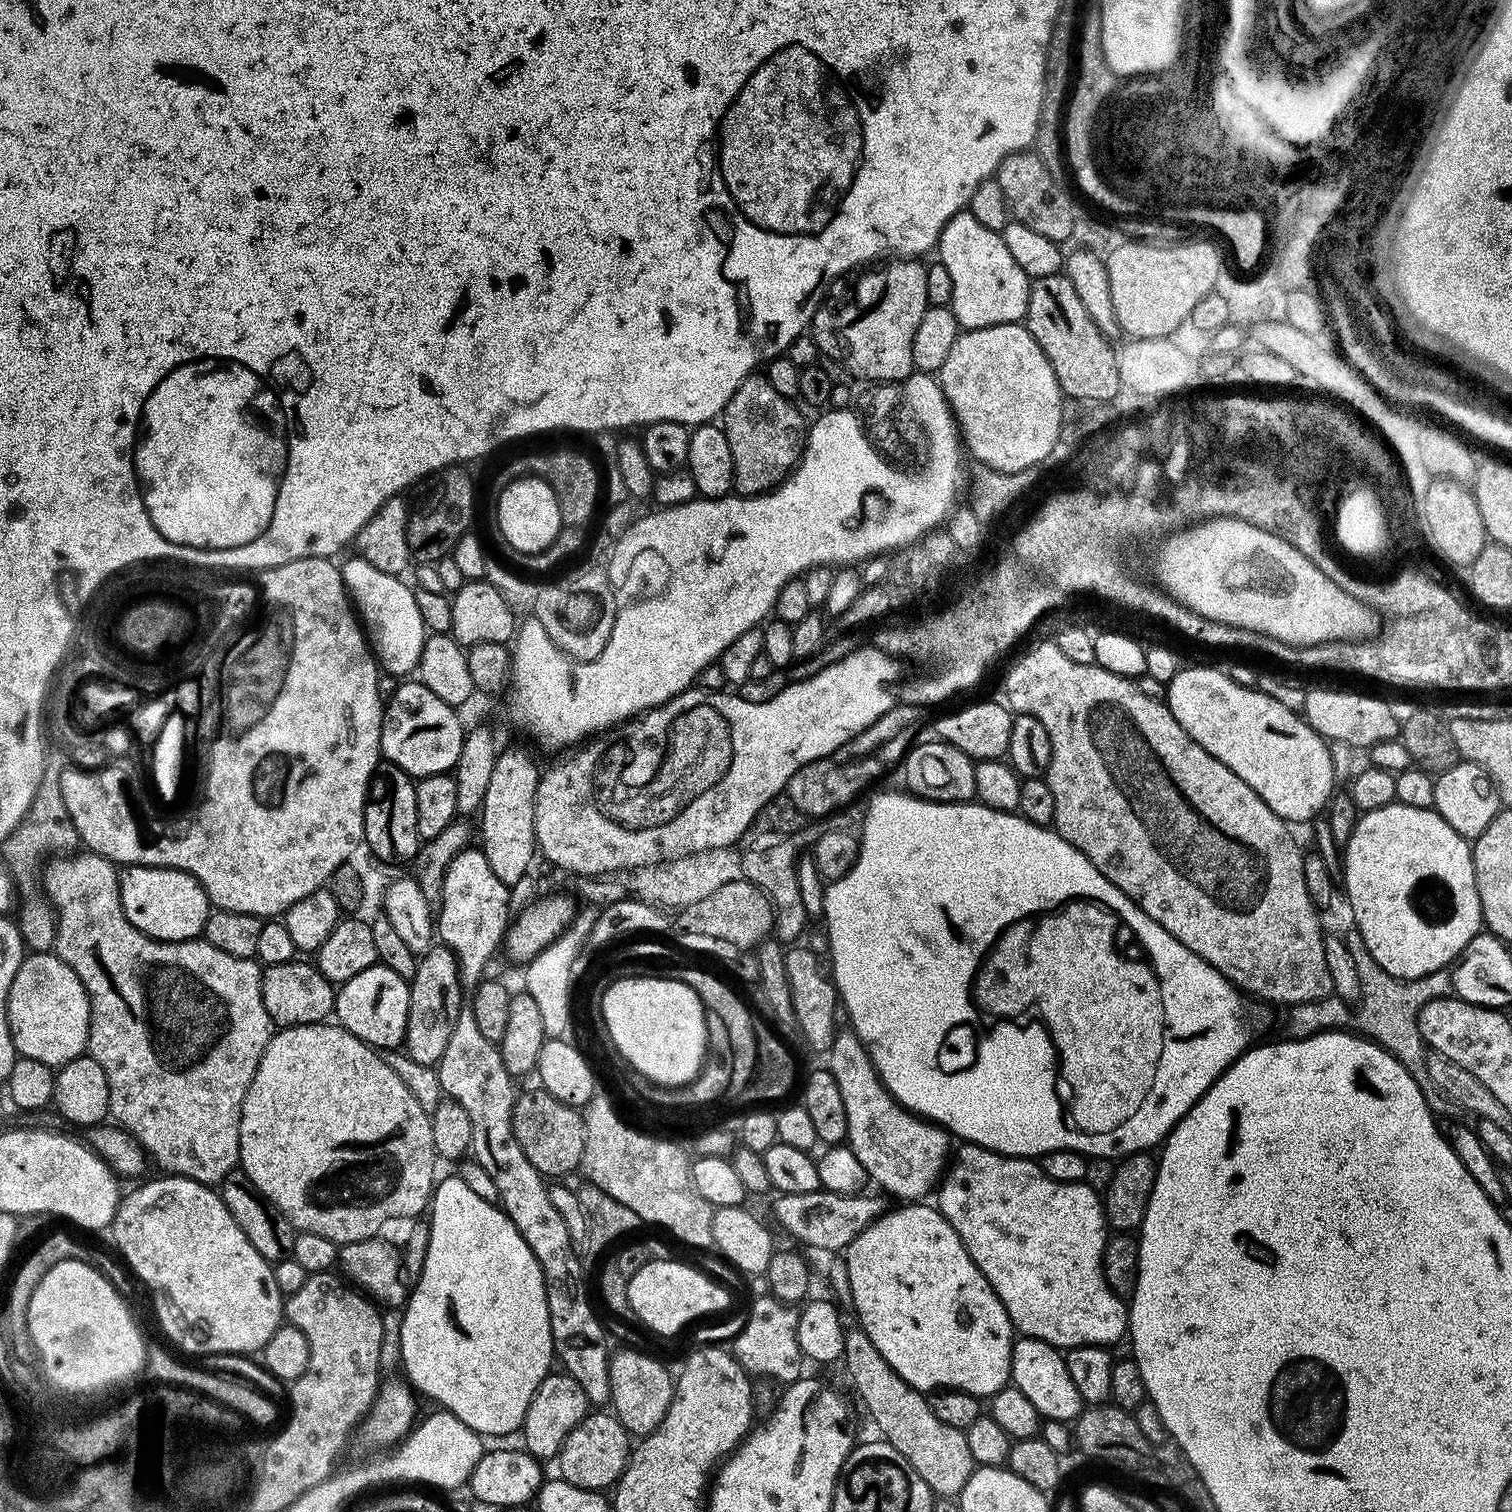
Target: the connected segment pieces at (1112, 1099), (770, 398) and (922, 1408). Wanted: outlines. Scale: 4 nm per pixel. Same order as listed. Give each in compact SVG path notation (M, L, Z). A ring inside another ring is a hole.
M873 791L871 793L871 795L873 794L872 801L868 804L868 812L863 813L862 827L858 832L860 855L856 857L854 866L846 875L831 881L824 890L824 924L828 932L828 951L830 959L832 958L830 976L835 983L838 1000L843 1011L844 1008L848 1011L849 1022L847 1023L858 1039L864 1043L885 1089L903 1108L939 1125L953 1137L961 1136L959 1138L961 1141L1001 1152L1004 1156L1040 1158L1043 1154L1052 1151L1072 1151L1083 1153L1088 1158L1123 1158L1130 1155L1131 1152L1152 1150L1156 1143L1157 1147L1175 1128L1176 1123L1203 1098L1209 1086L1243 1052L1248 1051L1253 1043L1252 1035L1264 1028L1265 1005L1260 1002L1253 1003L1240 989L1229 984L1225 976L1218 974L1218 970L1214 970L1214 966L1210 966L1205 960L1198 958L1198 954L1194 954L1194 950L1186 950L1186 946L1182 946L1182 942L1178 942L1178 938L1174 938L1166 930L1162 930L1162 926L1158 926L1158 922L1154 922L1154 918L1150 918L1126 894L1122 894L1122 890L1118 890L1118 886L1114 886L1114 882L1110 882L1105 876L1098 874L1098 870L1088 861L1086 854L1074 850L1074 846L1070 846L1070 842L1063 840L1052 828L1039 828L1019 814L999 812L979 802L935 804L932 800L921 800L920 797L911 795L907 791L899 791Z
M753 374L740 383L726 402L722 427L734 458L733 489L741 496L760 496L788 479L804 454L806 420L791 399L774 390L764 374Z
M853 1326L845 1331L842 1364L848 1367L853 1390L860 1395L861 1402L868 1407L877 1430L881 1432L877 1433L894 1446L894 1450L914 1466L914 1470L918 1470L918 1478L926 1482L933 1494L940 1498L959 1497L974 1471L967 1435L938 1419L934 1410L930 1410L928 1396L921 1389L910 1387L892 1369L890 1362L878 1354L878 1346L870 1342L863 1328Z

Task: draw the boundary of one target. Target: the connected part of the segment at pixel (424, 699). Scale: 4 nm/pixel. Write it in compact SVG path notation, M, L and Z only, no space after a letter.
M400 682L400 684L396 688L396 693L393 694L392 697L387 697L386 707L384 710L384 721L382 722L382 726L380 727L380 751L382 753L383 759L385 761L389 760L387 763L389 765L398 767L402 769L404 772L407 772L409 776L413 778L419 778L421 776L433 776L434 774L438 774L439 772L447 772L451 773L453 769L456 767L456 763L458 762L458 754L462 754L462 742L464 741L464 734L466 731L465 725L460 725L460 716L455 707L453 705L447 704L446 702L442 702L442 698L438 698L438 694L434 694L434 690L430 690L426 685L413 682L413 684L404 684L408 682Z

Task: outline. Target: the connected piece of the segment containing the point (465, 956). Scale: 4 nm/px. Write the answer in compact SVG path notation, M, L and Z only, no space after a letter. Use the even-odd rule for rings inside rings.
M469 846L450 862L446 870L446 882L442 890L442 902L438 906L438 940L456 956L456 966L460 969L460 983L465 989L475 989L485 979L486 966L501 951L504 936L508 933L510 923L510 888L503 884L490 870L486 854L479 847Z

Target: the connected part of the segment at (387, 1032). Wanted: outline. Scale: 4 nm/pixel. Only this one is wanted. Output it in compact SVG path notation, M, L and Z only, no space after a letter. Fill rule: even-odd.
M378 962L374 967L362 970L362 974L354 974L354 978L339 985L335 1019L340 1027L377 1050L399 1049L404 1043L408 1017L408 985L409 981Z

